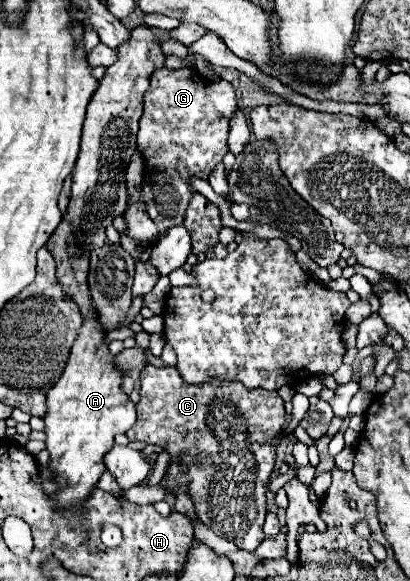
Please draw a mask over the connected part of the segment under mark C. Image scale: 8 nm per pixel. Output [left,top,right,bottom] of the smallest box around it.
[126,366,286,550]

